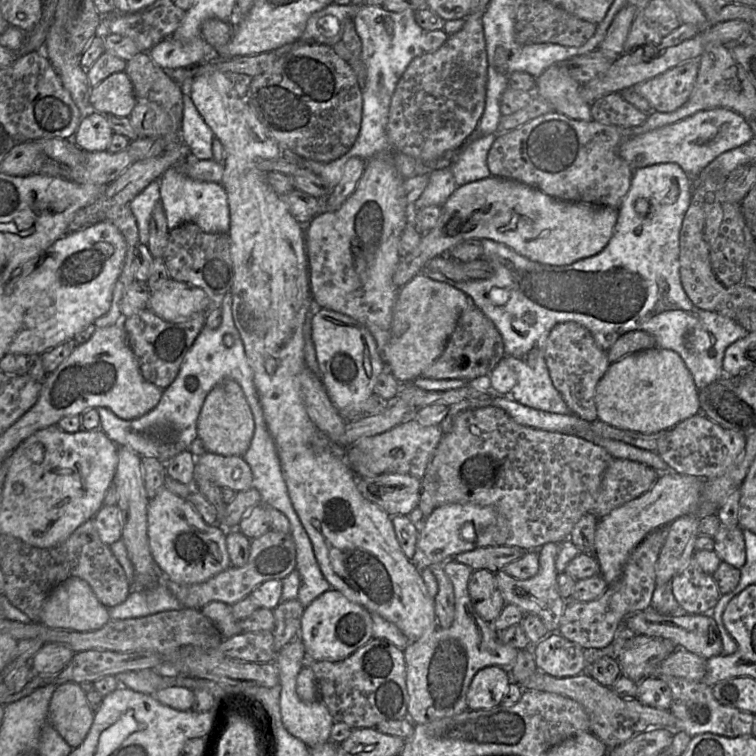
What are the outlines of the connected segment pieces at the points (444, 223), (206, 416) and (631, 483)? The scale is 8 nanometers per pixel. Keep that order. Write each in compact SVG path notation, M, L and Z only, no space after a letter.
M492 176L457 186L440 207L441 216L436 227L422 234L417 247L411 253L401 257L393 274L393 282L398 288L408 283L415 275L422 273L428 260L449 253L453 246L469 239L488 238L500 242L518 254L540 264L569 265L602 251L613 235L619 215L619 208L563 201L522 182Z
M223 380L208 393L197 421L197 434L204 442L207 452L243 457L250 446L254 428L251 409L241 386L236 381Z
M612 458L605 470L592 513L599 519L649 491L660 473L640 462Z

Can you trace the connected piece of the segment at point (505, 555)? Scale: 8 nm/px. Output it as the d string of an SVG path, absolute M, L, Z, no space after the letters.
M486 546L460 553L453 560L470 566L474 571L486 569L497 573L529 551L519 546Z

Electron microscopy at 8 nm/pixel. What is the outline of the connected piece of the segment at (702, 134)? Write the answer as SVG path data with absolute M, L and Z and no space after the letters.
M715 108L630 137L620 145L619 155L633 170L660 163L676 163L692 181L717 156L749 143L753 138L749 123L740 114L726 108Z

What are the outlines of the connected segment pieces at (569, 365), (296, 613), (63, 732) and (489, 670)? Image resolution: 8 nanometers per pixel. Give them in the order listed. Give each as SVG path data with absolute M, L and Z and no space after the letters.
M574 321L558 323L550 331L546 347L545 362L554 387L568 405L571 414L592 422L598 418L595 405L595 390L611 364L607 351L600 349L591 333Z
M298 599L282 601L273 610L275 628L273 630L275 653L294 638L300 637L300 624L304 608Z
M69 681L56 686L49 703L49 722L72 748L84 741L93 718L94 712L79 683Z
M487 666L473 677L467 694L466 704L469 710L491 709L501 704L511 683L507 668Z

